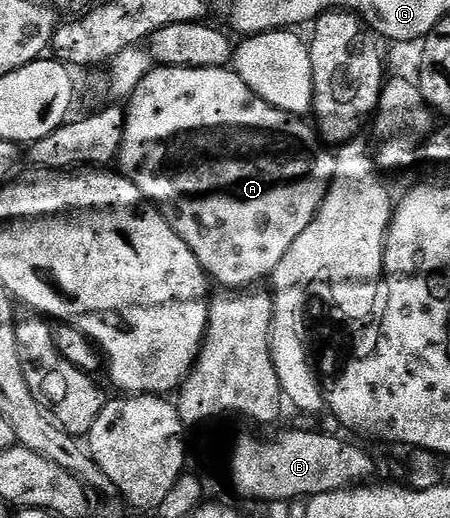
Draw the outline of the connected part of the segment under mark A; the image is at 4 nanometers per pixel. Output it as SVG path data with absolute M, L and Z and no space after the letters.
M166 65L154 67L149 70L149 74L147 74L139 85L133 89L132 93L129 94L127 104L124 106L124 111L125 130L123 131L123 143L121 144L120 151L117 153L116 159L116 164L118 166L121 165L121 169L119 168L120 176L126 177L131 183L135 183L135 187L139 187L139 191L143 194L145 200L156 205L157 208L160 209L161 213L167 219L167 223L179 235L179 239L183 239L183 243L187 243L187 247L191 247L195 259L199 259L199 263L205 269L206 274L208 274L216 284L218 281L221 287L228 287L230 290L244 289L252 286L254 283L261 283L264 277L266 280L266 278L273 274L275 267L279 267L279 259L283 259L283 255L287 255L287 251L291 248L291 243L295 243L295 239L299 239L299 235L306 229L307 223L311 223L311 219L319 211L319 207L323 203L323 199L331 187L331 179L335 175L335 156L323 144L322 138L315 132L314 126L312 124L304 125L304 123L301 122L304 120L302 120L300 116L284 113L281 109L271 107L271 103L267 103L262 97L255 95L255 91L251 91L251 87L247 87L247 83L243 83L241 76L229 67L222 67L219 69L188 69L187 67L167 67Z

